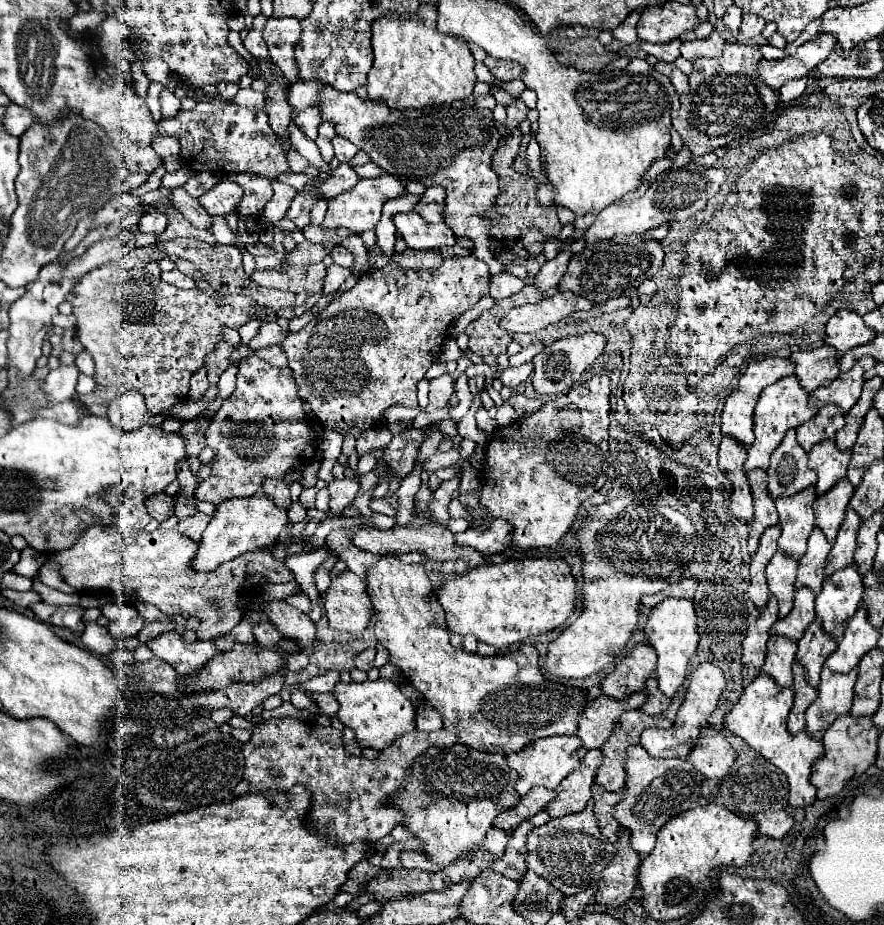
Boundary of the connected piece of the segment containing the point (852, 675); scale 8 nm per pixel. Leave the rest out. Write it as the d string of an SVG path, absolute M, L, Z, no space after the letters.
M822 667L818 697L806 709L806 731L814 739L822 739L838 715L850 713L856 679L858 667L854 667L850 673L834 673L828 667Z

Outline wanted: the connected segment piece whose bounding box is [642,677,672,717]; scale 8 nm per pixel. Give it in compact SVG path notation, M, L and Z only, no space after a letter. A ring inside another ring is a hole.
M650 677L650 679L646 681L646 693L648 693L648 701L646 701L646 705L642 705L642 711L646 711L646 713L652 715L652 717L662 715L662 713L670 707L670 703L672 703L672 699L666 697L666 695L658 689L658 679L656 679L656 677Z

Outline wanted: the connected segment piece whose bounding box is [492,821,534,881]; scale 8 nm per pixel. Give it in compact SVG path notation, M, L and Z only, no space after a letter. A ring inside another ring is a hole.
M522 821L522 825L518 825L518 829L512 833L510 837L510 843L506 845L506 853L504 857L492 865L492 869L508 879L514 879L514 881L520 881L526 871L528 871L528 865L526 865L526 839L528 839L528 833L534 829L534 825L530 821Z

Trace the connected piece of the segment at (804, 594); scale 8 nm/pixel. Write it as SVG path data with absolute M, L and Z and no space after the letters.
M796 589L796 597L794 597L794 609L788 617L780 619L774 623L772 633L776 635L784 635L790 637L794 641L798 641L806 627L810 623L816 621L816 609L814 609L814 593L810 593L810 589Z

